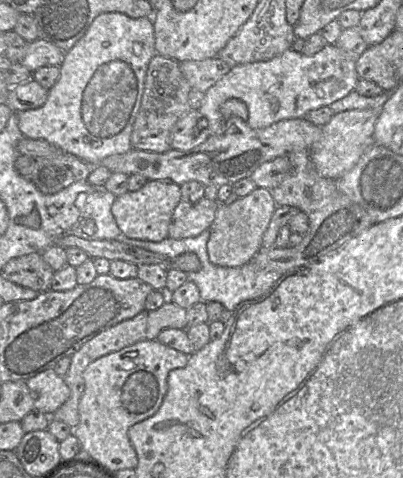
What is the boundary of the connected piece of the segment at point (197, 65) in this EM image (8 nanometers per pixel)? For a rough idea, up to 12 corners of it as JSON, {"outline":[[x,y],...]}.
{"outline":[[220,58],[179,62],[193,90],[205,93],[232,69]]}

